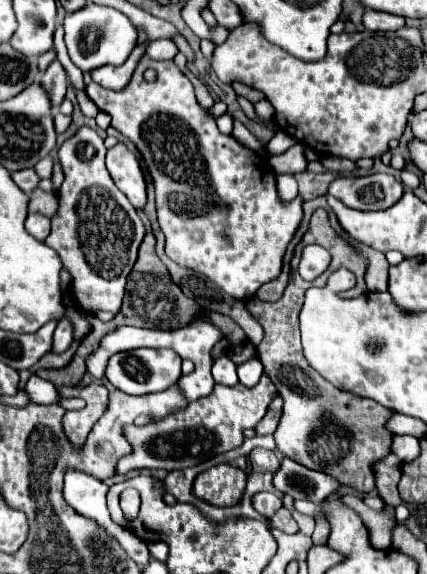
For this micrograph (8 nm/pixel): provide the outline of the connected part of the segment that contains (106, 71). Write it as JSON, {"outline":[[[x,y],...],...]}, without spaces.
{"outline":[[[147,42],[135,46],[135,50],[131,52],[131,56],[127,58],[125,64],[121,64],[121,66],[101,66],[99,70],[91,70],[93,82],[97,82],[97,84],[101,84],[103,88],[109,88],[109,90],[125,88],[131,80],[131,74],[135,72],[135,68],[139,64],[139,58],[145,52],[147,52]]]}

